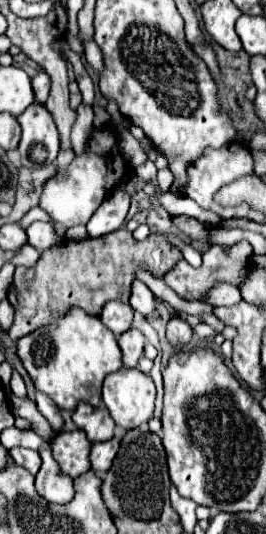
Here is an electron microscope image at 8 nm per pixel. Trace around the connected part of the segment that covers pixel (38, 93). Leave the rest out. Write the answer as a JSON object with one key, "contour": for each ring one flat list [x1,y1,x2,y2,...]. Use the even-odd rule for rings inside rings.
{"contour":[[40,70,38,76,32,78,32,86,34,86,34,96,38,104,44,104,48,100,48,92,50,92,50,76]]}

